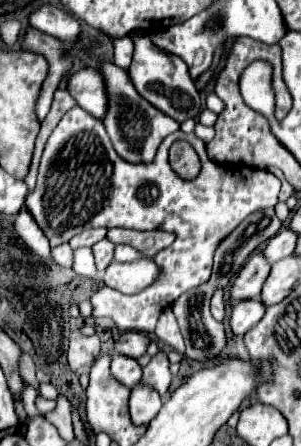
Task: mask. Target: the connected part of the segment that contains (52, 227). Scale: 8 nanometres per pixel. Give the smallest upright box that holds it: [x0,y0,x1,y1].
[25,106,281,332]

